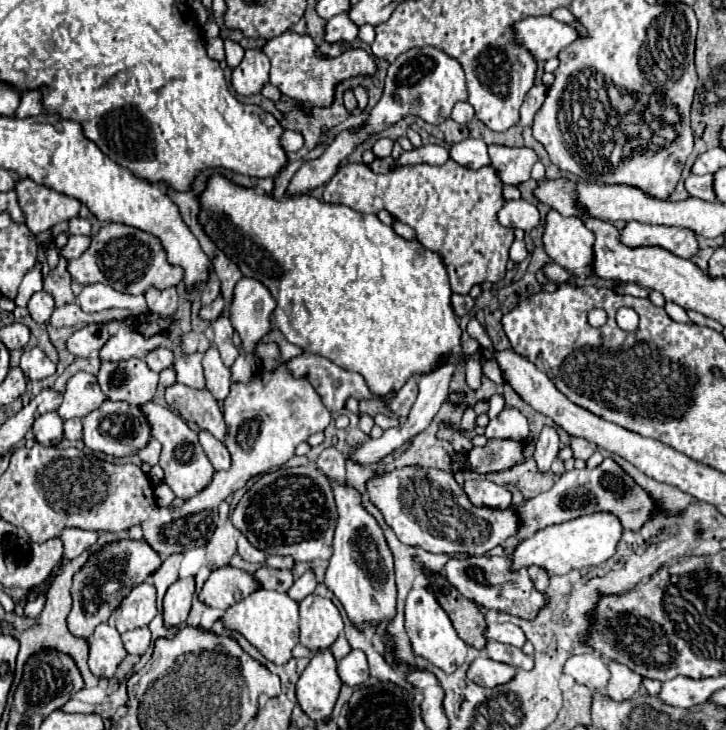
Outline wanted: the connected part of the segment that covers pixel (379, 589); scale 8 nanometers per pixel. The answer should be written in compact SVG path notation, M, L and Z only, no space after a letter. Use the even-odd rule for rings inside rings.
M332 481L332 493L338 507L338 523L332 543L334 553L330 557L324 583L360 631L364 627L378 627L388 623L396 613L396 585L390 547L376 519L362 507L362 497L356 489Z

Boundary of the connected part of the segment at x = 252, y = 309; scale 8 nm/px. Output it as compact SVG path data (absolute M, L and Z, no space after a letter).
M242 277L234 287L234 299L228 307L232 327L242 339L242 351L254 351L254 345L272 329L272 311L276 307L270 291L252 277Z

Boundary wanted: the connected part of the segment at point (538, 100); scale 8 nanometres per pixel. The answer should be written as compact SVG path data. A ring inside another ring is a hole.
M534 85L528 91L528 95L524 99L524 105L520 109L520 125L532 125L534 115L542 107L544 99L546 99L546 85Z

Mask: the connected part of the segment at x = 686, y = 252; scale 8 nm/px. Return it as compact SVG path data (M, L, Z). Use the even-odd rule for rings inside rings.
M630 221L622 229L622 239L628 247L664 247L670 253L690 259L698 253L698 241L694 231L684 227L664 227L664 225L644 225Z

